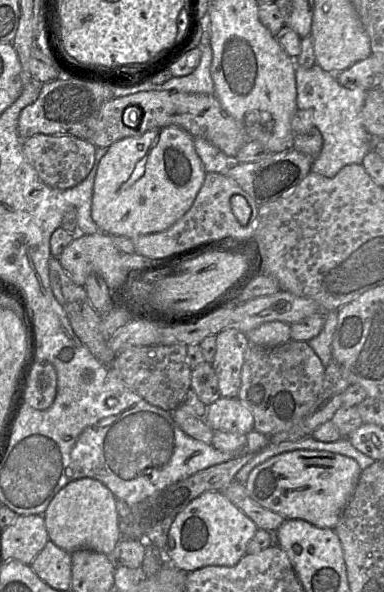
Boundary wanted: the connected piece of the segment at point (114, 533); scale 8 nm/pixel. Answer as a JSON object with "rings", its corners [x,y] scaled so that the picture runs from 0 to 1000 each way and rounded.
{"rings":[[[250,809],[180,814],[138,840],[112,868],[128,912],[180,934],[234,927],[284,938],[315,910],[302,850],[292,829]]]}

